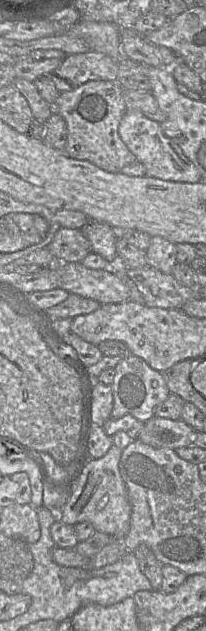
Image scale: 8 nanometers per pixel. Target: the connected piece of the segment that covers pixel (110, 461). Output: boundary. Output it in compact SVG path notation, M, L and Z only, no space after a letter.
M112 444L107 453L99 458L90 458L83 468L82 474L72 489L71 495L62 508L61 522L76 525L90 522L95 532L106 533L116 539L122 539L129 531L131 505L127 495L127 487L119 472L121 449Z

